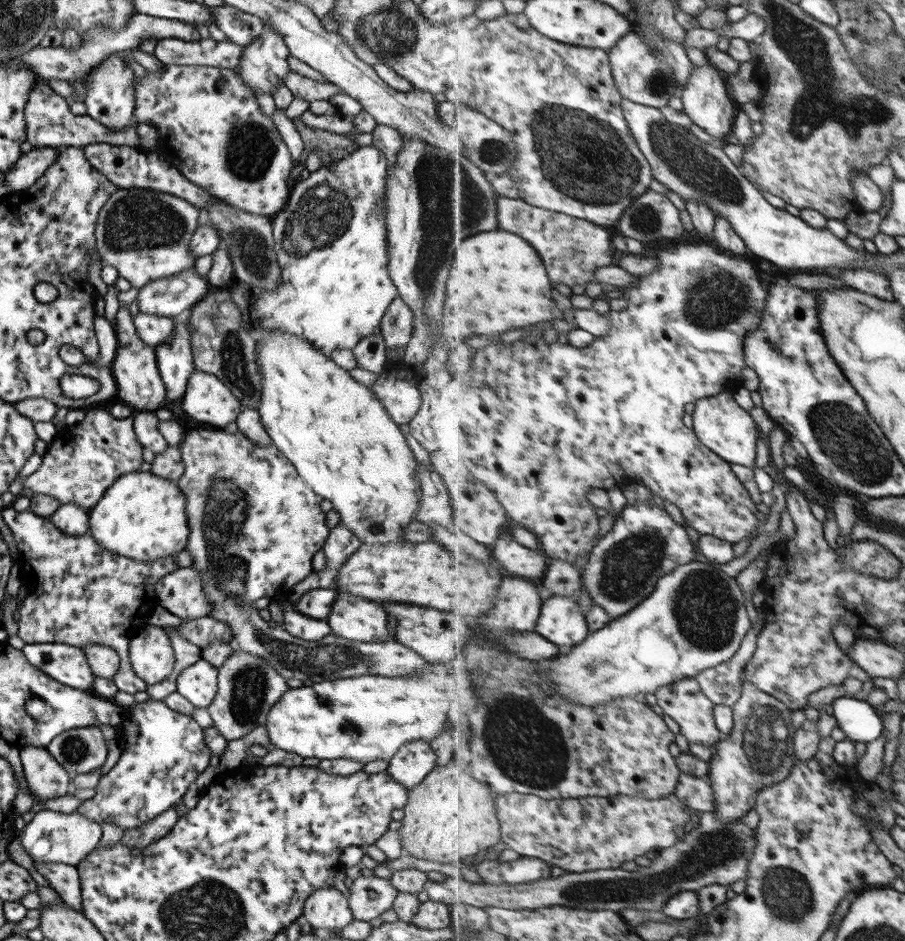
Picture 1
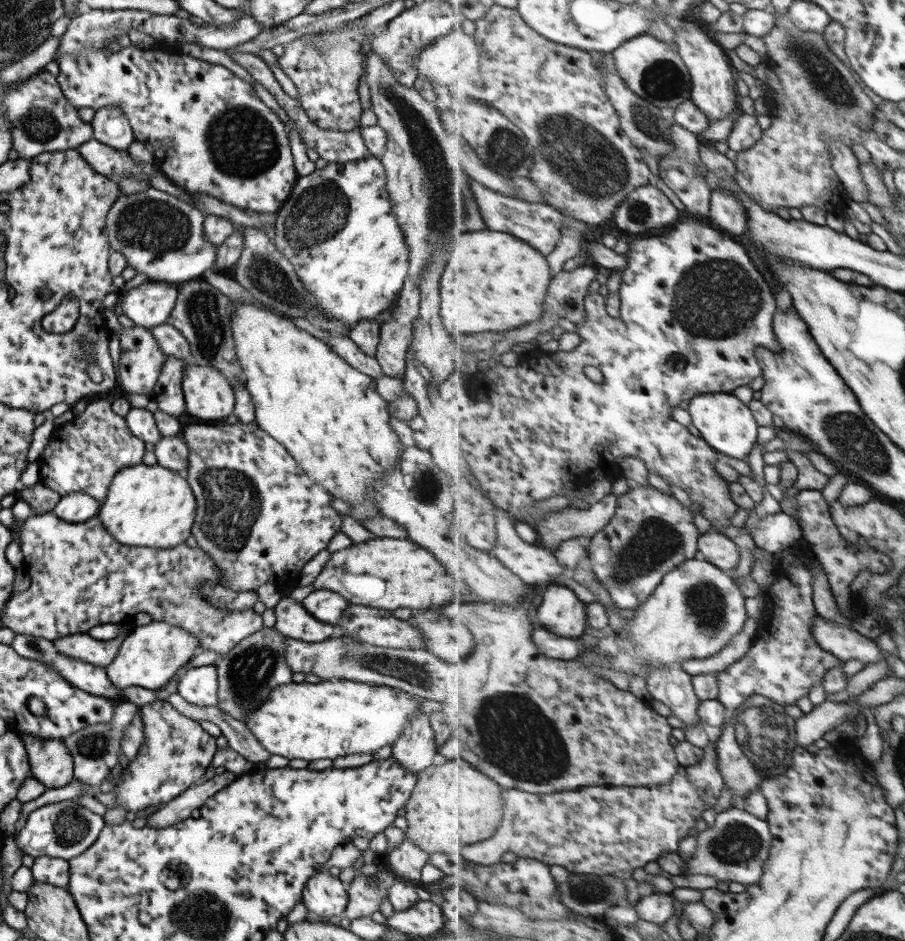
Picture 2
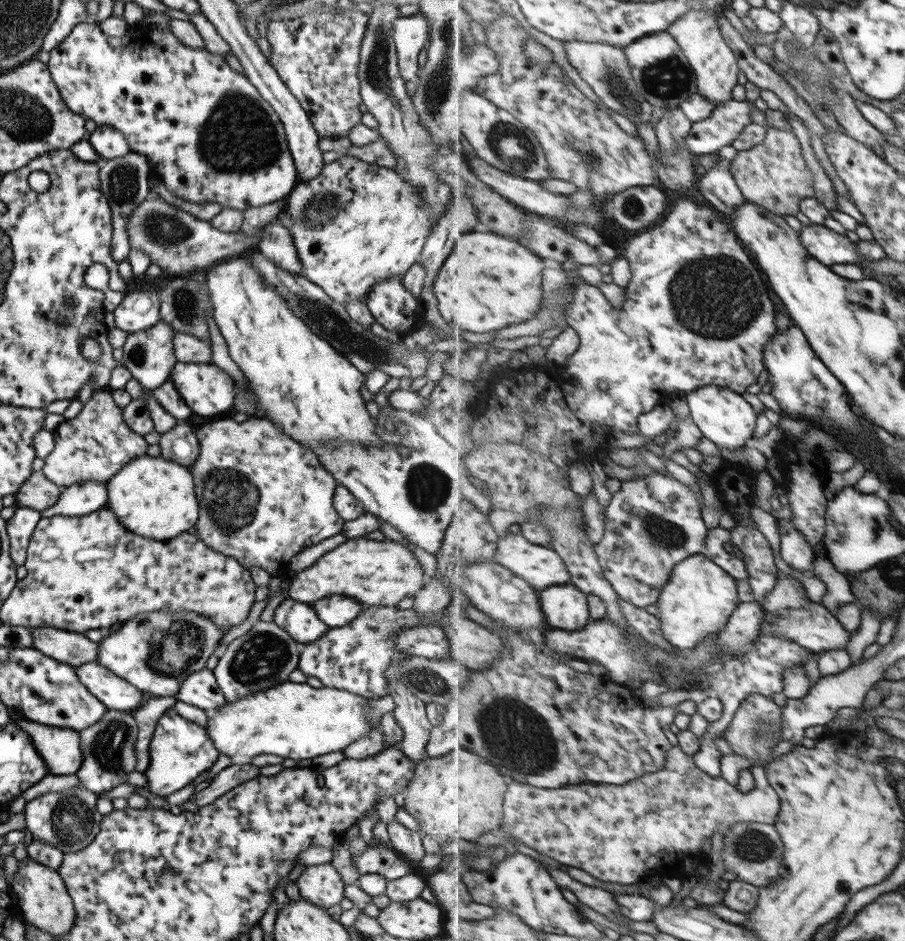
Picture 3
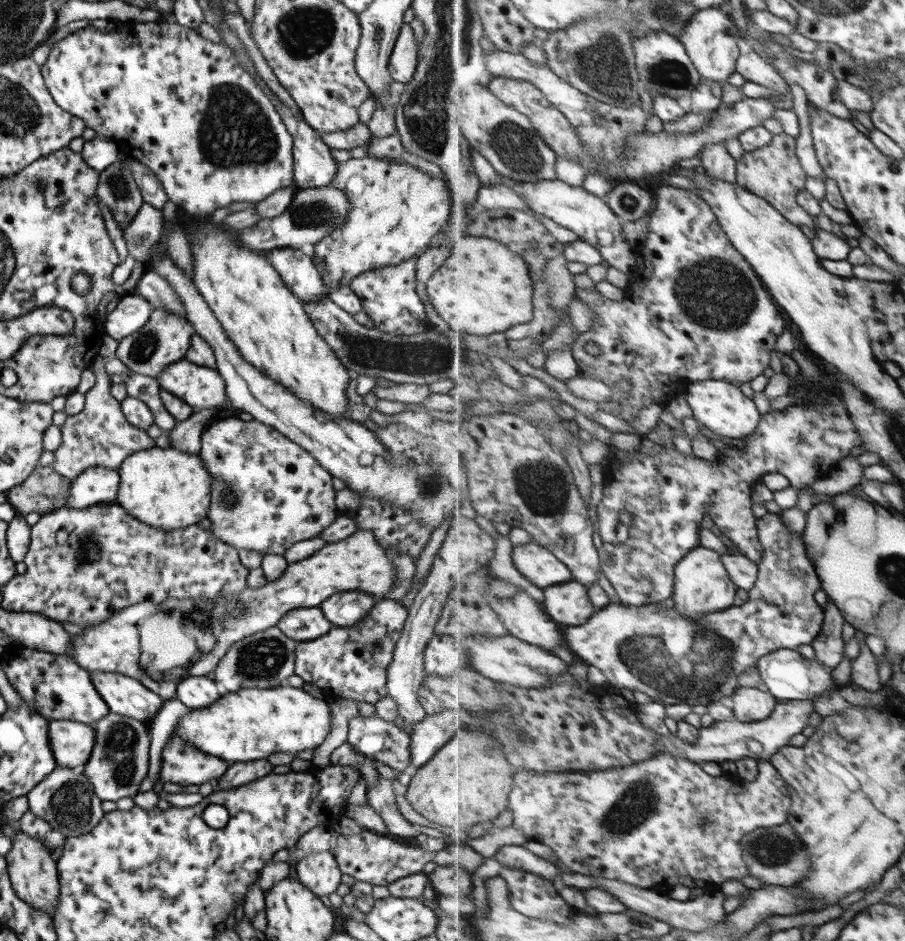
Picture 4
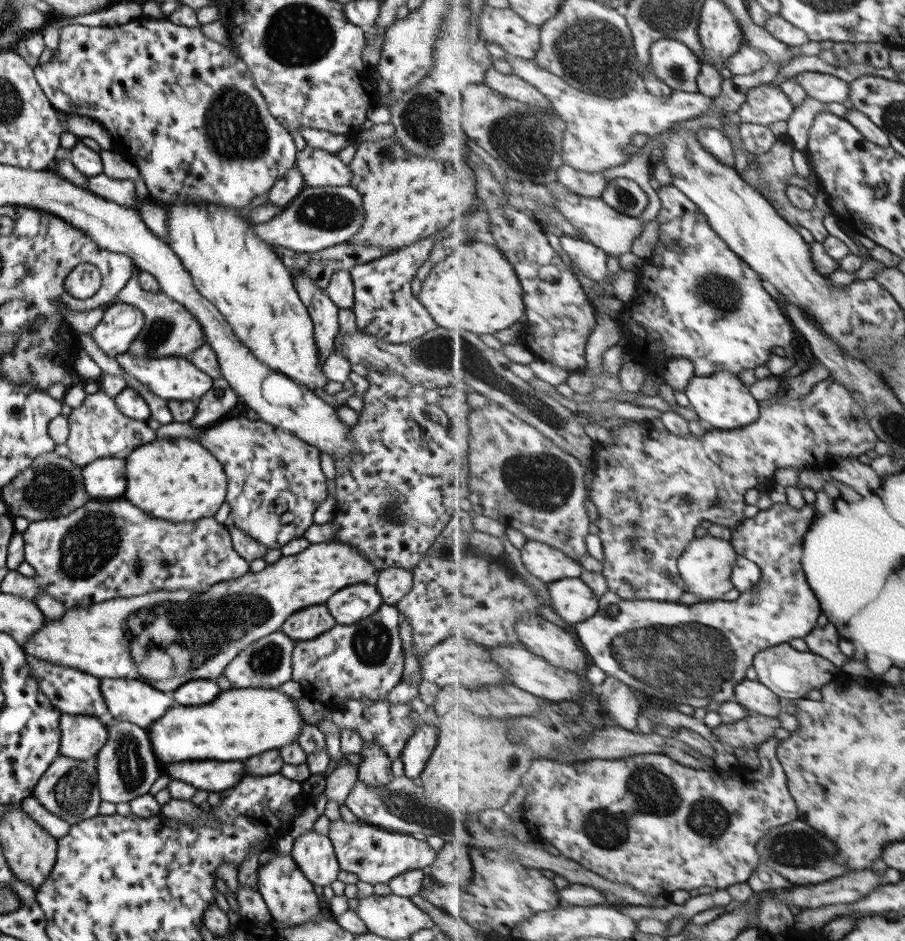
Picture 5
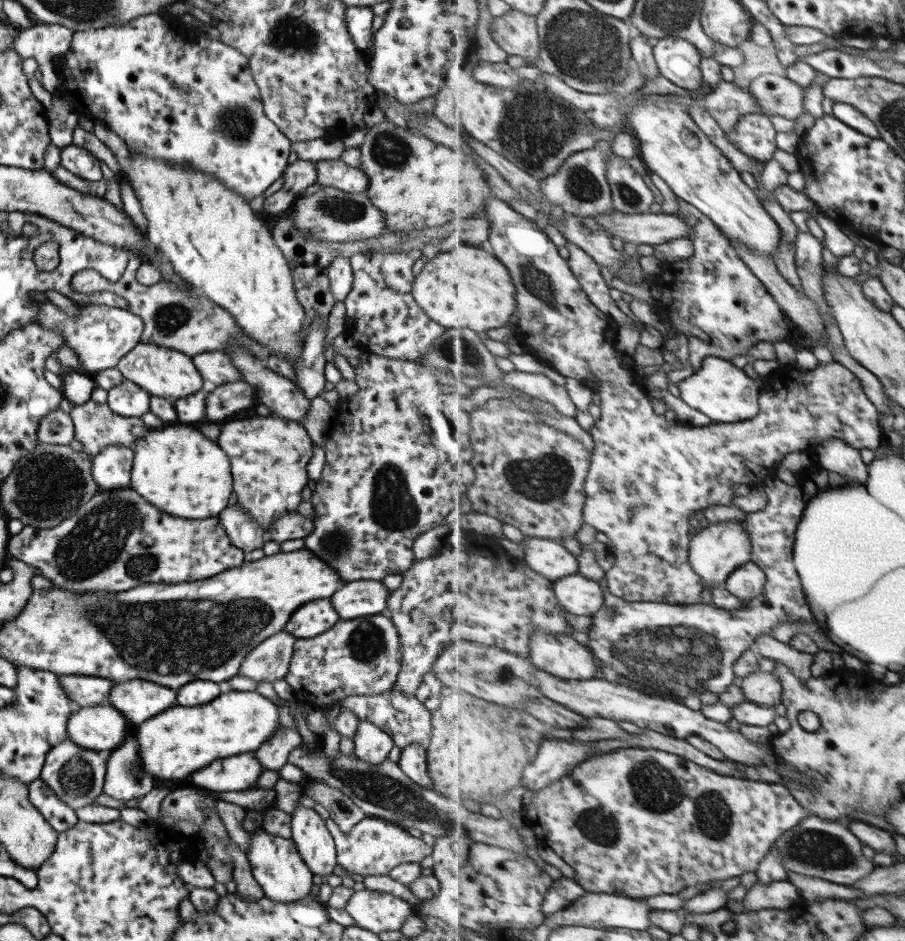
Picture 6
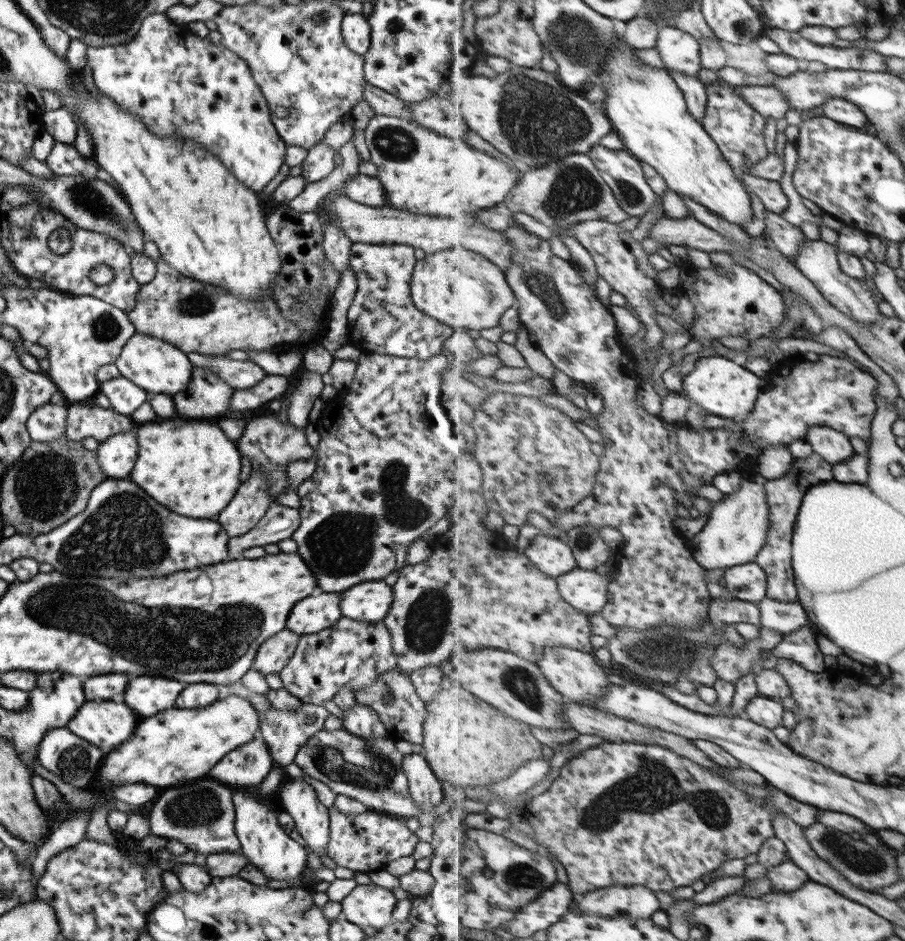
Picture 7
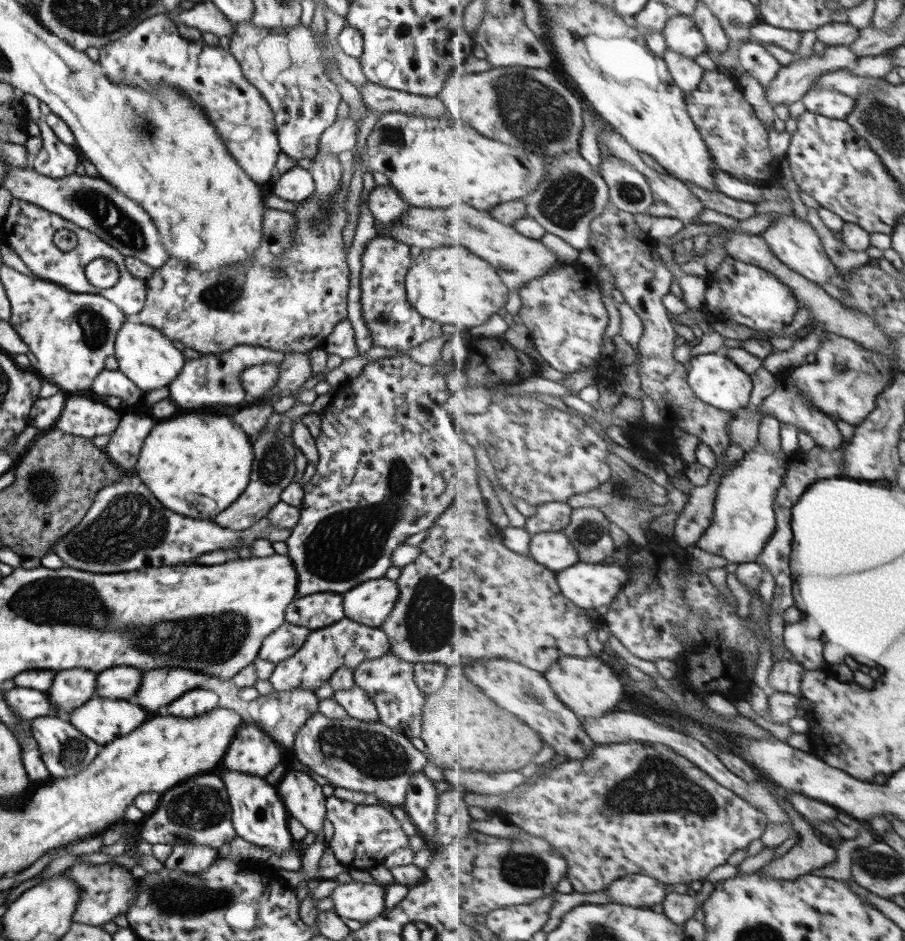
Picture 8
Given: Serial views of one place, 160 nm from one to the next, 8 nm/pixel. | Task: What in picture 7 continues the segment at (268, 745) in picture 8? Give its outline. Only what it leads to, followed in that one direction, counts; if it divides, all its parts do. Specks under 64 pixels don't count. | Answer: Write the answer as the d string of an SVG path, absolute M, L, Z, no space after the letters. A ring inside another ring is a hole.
M257 735L254 737L253 742L229 752L229 756L223 756L211 770L209 770L209 776L211 781L216 781L223 786L229 788L254 788L261 783L261 780L265 779L265 776L269 774L271 768L274 767L271 757L269 757L269 750L265 746L265 743Z

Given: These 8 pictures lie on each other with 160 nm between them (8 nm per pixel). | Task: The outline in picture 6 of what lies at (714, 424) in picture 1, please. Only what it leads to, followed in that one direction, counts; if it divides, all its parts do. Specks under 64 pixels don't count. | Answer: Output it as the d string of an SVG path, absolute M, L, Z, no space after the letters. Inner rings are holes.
M705 356L701 370L673 386L679 398L688 406L703 412L713 423L737 423L755 419L760 412L761 388L753 378L729 360Z

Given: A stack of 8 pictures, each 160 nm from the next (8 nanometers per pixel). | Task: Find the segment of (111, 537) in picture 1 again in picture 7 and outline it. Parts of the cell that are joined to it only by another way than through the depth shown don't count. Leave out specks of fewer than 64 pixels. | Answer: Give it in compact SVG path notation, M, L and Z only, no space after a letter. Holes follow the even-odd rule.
M161 422L145 423L136 428L136 459L127 478L134 482L147 496L161 506L189 518L214 519L227 506L241 484L239 468L241 458L233 442L213 424L207 422Z

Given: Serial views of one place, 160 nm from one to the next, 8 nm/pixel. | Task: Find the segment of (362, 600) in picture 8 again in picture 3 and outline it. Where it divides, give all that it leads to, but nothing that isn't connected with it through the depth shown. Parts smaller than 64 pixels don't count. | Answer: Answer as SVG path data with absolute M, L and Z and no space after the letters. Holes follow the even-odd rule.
M329 596L321 598L315 604L310 605L317 618L326 624L328 628L337 628L346 625L360 613L359 604L355 600L349 600L345 596Z

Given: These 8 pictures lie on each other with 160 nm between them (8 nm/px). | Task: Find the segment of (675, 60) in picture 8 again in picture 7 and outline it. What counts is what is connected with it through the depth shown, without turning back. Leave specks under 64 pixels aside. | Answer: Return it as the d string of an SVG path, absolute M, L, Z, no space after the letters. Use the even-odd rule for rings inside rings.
M669 70L669 72L681 91L684 92L689 112L703 123L709 104L707 86L698 80L697 76L687 76L682 72L676 72L676 70Z

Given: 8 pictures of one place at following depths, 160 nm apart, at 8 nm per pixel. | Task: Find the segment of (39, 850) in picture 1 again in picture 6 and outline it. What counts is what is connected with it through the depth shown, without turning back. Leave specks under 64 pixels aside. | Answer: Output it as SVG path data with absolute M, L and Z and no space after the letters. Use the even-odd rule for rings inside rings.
M68 738L62 740L47 751L39 779L53 791L53 795L75 812L88 804L88 799L95 800L102 792L105 775L105 762L109 751L94 752L73 744Z

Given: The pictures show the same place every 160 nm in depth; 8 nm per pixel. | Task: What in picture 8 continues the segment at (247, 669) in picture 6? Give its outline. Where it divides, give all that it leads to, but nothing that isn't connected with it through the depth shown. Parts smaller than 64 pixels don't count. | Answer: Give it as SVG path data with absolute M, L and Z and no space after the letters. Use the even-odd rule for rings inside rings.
M284 622L263 639L257 656L276 665L291 656L309 633L308 628Z

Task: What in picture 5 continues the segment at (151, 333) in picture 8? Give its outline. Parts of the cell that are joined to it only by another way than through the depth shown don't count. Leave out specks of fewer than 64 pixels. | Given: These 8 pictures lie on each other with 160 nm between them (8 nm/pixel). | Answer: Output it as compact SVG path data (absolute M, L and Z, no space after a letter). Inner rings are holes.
M119 354L114 359L117 364L128 374L145 385L155 396L165 401L193 401L197 402L212 385L212 378L195 368L188 360L183 357L165 356L161 358L136 358L131 355Z

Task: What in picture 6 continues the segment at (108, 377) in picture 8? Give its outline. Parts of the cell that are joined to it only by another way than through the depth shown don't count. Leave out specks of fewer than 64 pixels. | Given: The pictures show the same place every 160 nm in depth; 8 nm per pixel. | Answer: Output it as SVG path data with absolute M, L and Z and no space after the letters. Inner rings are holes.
M123 379L117 386L107 390L106 406L111 412L123 417L141 417L148 412L148 404L150 401L150 394L141 390L136 384L130 380Z

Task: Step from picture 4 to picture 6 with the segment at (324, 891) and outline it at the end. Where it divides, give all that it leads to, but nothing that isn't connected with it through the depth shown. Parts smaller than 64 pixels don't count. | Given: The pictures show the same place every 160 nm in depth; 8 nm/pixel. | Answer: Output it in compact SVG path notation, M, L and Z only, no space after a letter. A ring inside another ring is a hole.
M300 797L299 801L290 816L290 839L311 874L318 874L325 883L336 865L334 840L311 805Z

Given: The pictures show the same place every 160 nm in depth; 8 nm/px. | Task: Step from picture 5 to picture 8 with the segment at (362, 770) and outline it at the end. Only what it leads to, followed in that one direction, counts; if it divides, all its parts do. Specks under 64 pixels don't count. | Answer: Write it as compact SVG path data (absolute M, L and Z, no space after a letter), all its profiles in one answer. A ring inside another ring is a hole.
M355 684L347 690L335 690L333 699L342 706L346 716L361 722L378 721L378 714L373 702L367 693Z

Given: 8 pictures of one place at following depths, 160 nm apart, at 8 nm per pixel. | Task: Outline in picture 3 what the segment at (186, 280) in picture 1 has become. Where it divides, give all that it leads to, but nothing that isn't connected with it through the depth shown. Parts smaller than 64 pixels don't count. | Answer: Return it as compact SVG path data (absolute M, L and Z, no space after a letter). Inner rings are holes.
M142 287L136 292L125 293L121 303L112 312L115 327L131 334L157 324L160 322L158 303L159 298L153 288Z

